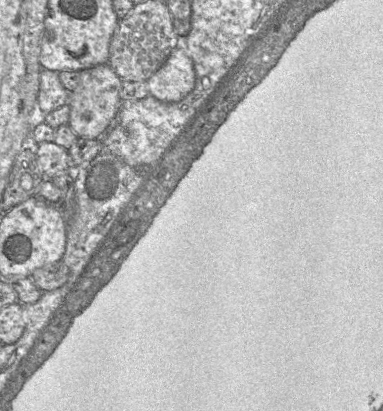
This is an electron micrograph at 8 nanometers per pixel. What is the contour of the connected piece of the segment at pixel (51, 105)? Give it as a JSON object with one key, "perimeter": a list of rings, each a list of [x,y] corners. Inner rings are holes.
{"perimeter":[[[41,69],[38,107],[43,115],[54,111],[68,102],[70,93],[59,78],[59,72]]]}

